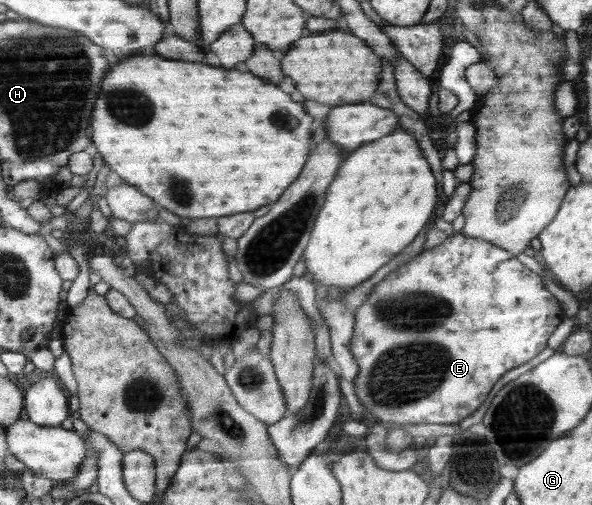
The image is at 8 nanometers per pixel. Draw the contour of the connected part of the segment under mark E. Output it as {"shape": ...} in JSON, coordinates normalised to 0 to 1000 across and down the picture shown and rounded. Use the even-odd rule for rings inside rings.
{"shape":[[[775,459],[740,483],[736,491],[723,493],[706,503],[696,519],[686,527],[676,527],[666,535],[666,543],[652,547],[649,558],[642,558],[635,570],[628,570],[611,606],[601,616],[601,646],[591,671],[591,697],[605,719],[605,745],[598,749],[598,772],[608,792],[608,800],[620,816],[642,828],[650,842],[672,844],[686,840],[770,840],[804,816],[818,790],[828,778],[828,768],[848,749],[858,733],[878,725],[899,713],[922,689],[922,673],[936,657],[936,650],[949,638],[949,614],[939,590],[919,570],[916,550],[902,539],[895,539],[889,527],[878,523],[875,511],[868,511],[855,493],[829,483],[828,477],[814,475]]]}

